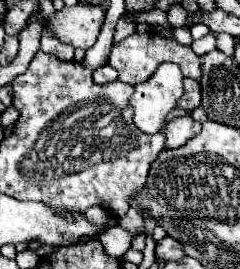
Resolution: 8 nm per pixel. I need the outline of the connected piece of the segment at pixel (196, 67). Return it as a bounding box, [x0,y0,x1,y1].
[109,31,201,85]

